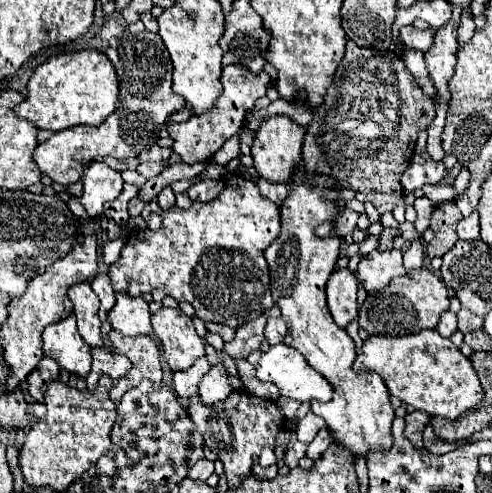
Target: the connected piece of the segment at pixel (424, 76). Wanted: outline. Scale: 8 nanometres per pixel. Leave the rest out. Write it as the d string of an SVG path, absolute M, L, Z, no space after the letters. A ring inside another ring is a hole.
M405 49L405 51L403 51L403 61L405 61L407 69L413 73L413 77L417 79L419 87L421 87L423 91L427 91L427 95L433 99L437 91L435 91L435 85L431 83L427 65L425 65L425 61L423 61L423 53L421 53L421 51L413 51L413 49Z

